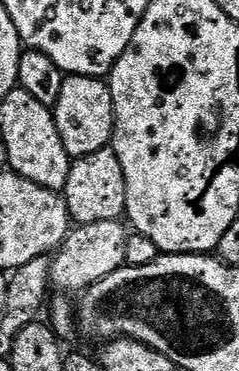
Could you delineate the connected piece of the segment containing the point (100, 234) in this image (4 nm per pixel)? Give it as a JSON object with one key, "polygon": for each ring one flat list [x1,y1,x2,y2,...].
{"polygon":[[101,220,101,224,85,224,84,226,76,225,74,229,68,233,66,240,58,250,54,251,51,258,51,279,50,285,59,292,71,292,67,290,86,291,88,286,97,284,101,280,105,280,105,276,109,276,113,272,117,272,126,262,126,242,129,230,122,221,114,222,113,220]]}

